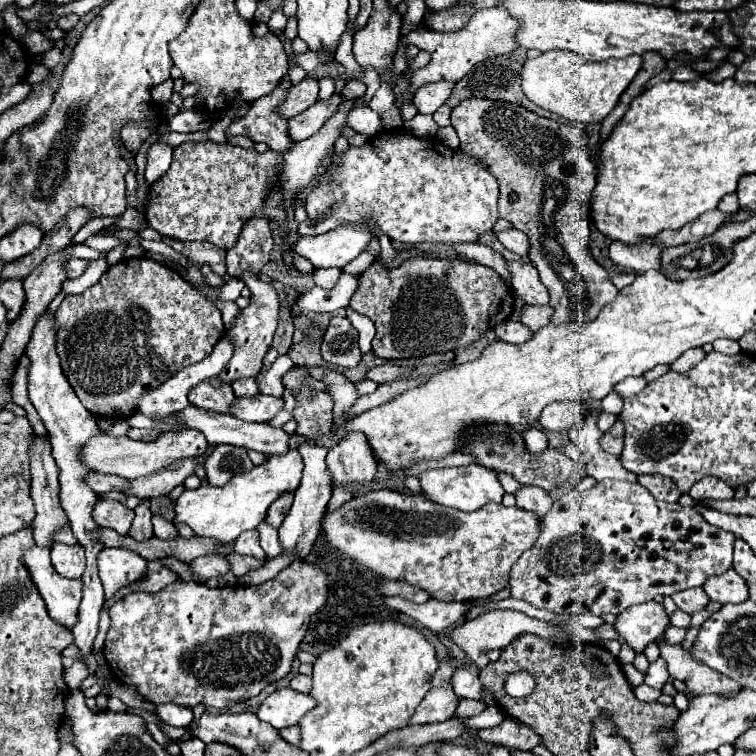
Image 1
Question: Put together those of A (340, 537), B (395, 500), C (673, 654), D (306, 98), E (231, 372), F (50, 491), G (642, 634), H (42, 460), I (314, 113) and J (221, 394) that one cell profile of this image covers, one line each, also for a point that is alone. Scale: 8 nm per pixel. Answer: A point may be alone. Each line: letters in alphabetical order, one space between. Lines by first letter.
A B
C
D
E
F H
G
I
J

